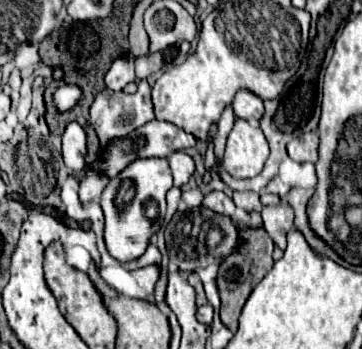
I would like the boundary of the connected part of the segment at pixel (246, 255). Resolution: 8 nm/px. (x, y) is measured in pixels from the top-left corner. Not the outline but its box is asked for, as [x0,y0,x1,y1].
[217,230,273,332]

